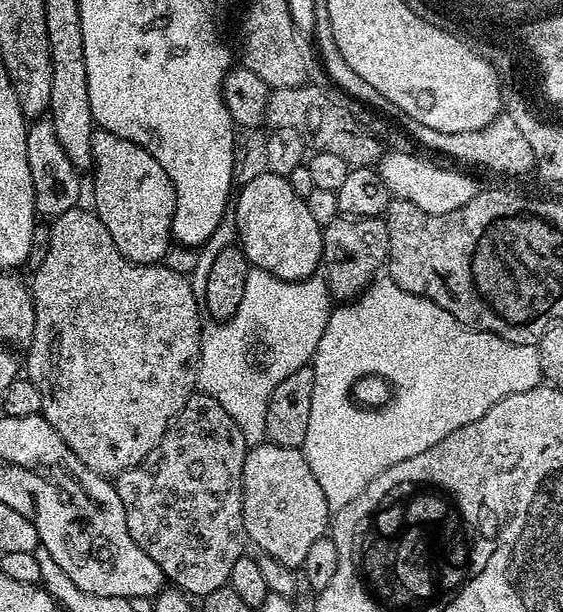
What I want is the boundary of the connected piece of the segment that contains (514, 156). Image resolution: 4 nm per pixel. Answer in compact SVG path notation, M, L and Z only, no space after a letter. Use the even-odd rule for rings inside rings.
M320 20L320 37L314 40L314 48L318 53L318 60L324 63L324 72L345 92L348 96L353 96L356 100L361 100L364 104L369 104L372 108L377 108L384 116L389 116L392 120L397 120L414 139L420 144L425 144L428 148L433 148L436 152L441 152L444 156L449 156L452 160L461 160L464 164L473 164L476 168L489 168L492 172L501 172L504 176L510 178L518 178L520 170L528 168L531 157L529 156L528 144L521 139L520 132L517 132L509 120L501 115L496 117L494 122L490 122L482 130L474 130L473 132L463 132L462 134L442 134L442 130L430 130L430 126L422 126L422 122L414 122L414 118L410 118L410 114L402 114L402 110L398 110L398 106L394 106L394 102L390 102L390 98L382 98L382 94L376 96L378 90L374 90L374 86L368 88L370 82L362 82L362 78L352 76L352 72L348 72L348 68L344 68L346 58L340 60L342 54L337 48L332 48L334 42L334 30L328 32L330 20Z

